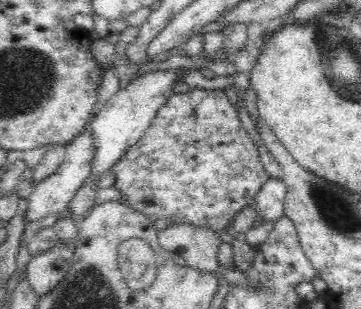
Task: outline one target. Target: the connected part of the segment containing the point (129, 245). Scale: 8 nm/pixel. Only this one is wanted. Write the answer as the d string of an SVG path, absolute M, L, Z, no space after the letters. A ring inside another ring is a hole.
M130 238L119 246L117 265L129 290L149 289L157 279L156 254L142 238Z

